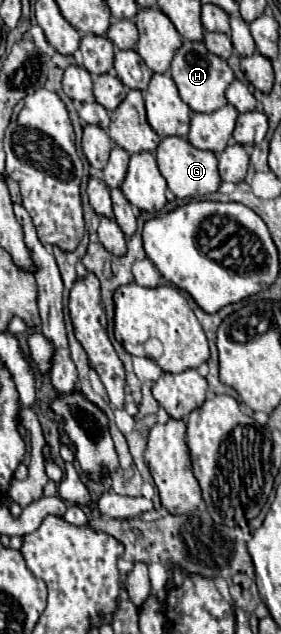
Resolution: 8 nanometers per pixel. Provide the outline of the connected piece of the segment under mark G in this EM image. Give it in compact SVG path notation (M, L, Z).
M178 135L164 137L156 149L156 161L158 161L158 169L160 169L162 177L168 183L168 189L180 199L198 199L202 195L214 193L214 191L218 191L218 187L222 183L220 173L218 173L216 155L210 151L194 149L184 137L178 137Z

